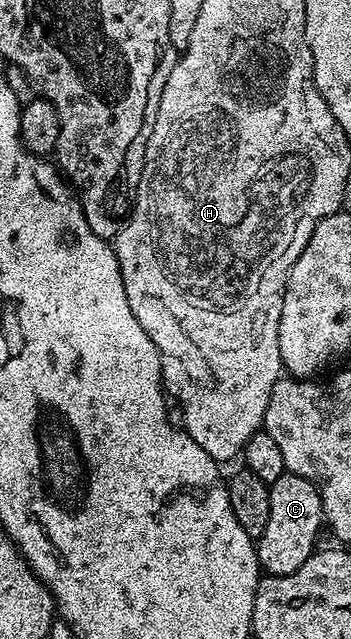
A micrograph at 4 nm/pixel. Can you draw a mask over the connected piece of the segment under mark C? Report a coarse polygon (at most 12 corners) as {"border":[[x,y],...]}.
{"border":[[302,475],[269,484],[256,540],[270,575],[295,573],[323,531],[321,493]]}

